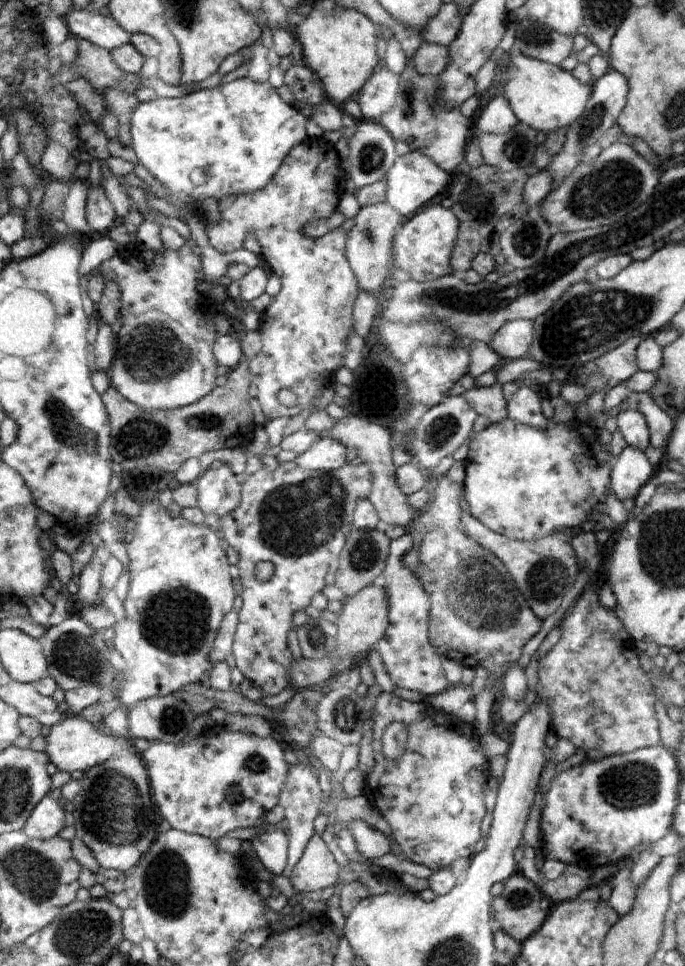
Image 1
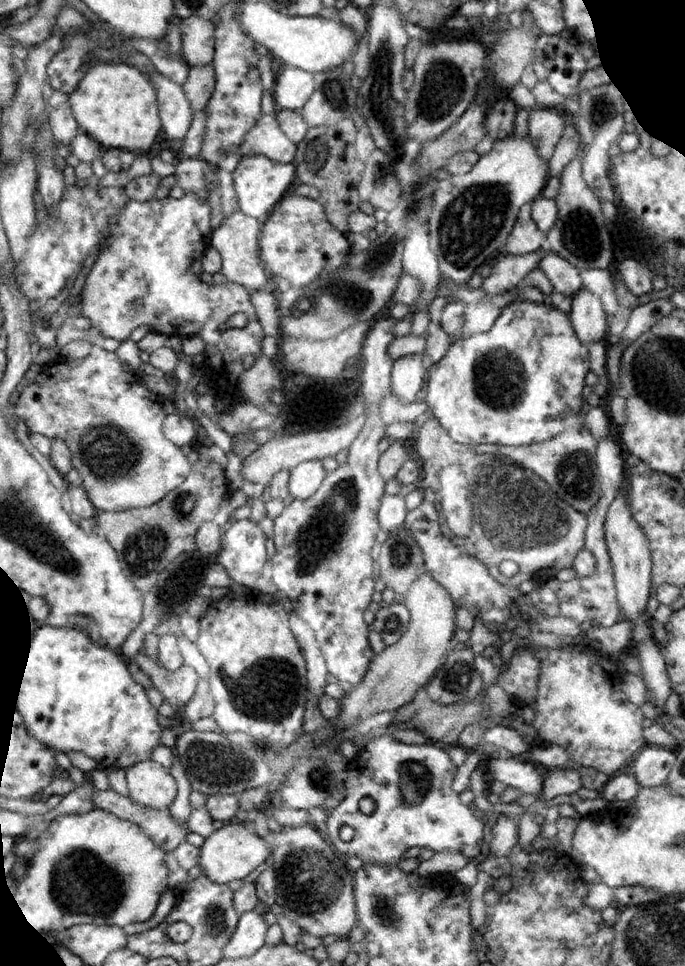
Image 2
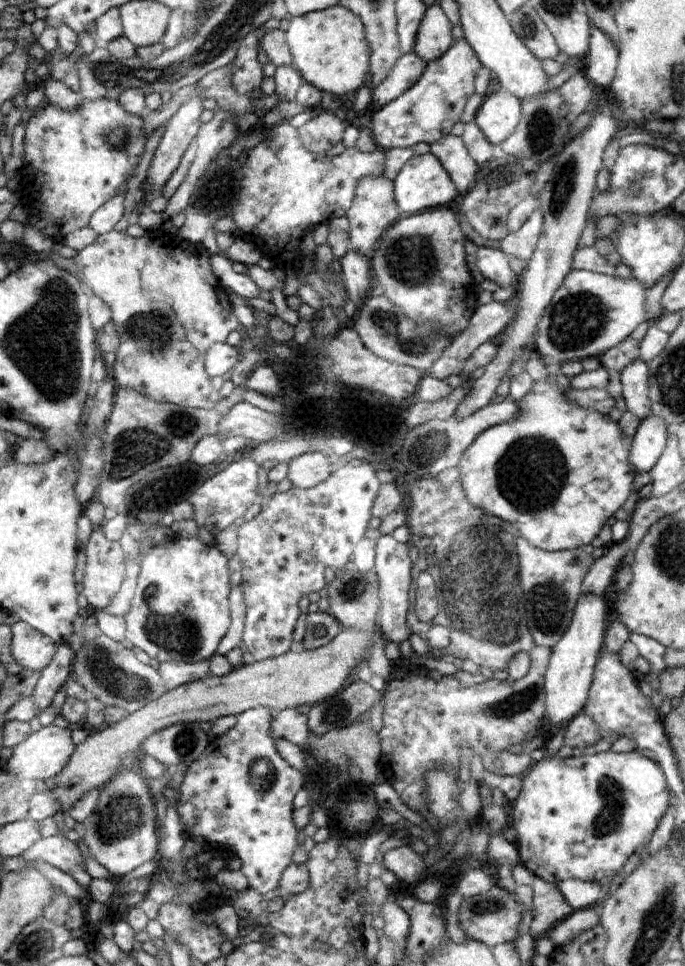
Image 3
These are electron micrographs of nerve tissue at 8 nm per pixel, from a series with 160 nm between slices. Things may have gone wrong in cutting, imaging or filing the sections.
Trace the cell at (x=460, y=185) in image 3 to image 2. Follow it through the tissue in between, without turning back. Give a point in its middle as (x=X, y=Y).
(x=267, y=137)

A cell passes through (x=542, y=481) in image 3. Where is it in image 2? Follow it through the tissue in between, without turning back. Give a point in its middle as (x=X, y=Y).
(x=522, y=382)

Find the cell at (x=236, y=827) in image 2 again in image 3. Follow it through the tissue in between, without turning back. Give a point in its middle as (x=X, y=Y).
(x=44, y=754)

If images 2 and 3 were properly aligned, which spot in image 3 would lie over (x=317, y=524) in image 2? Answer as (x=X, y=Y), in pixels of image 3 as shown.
(x=300, y=506)

